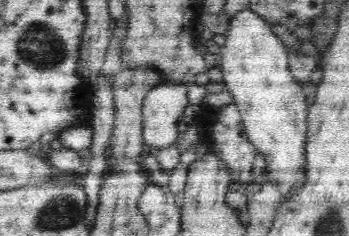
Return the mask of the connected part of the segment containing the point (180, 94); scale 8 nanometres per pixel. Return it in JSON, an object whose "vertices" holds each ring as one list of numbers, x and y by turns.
{"vertices":[[163,83,144,97,143,138,147,147,165,149,178,139,178,123,189,105,187,85]]}

